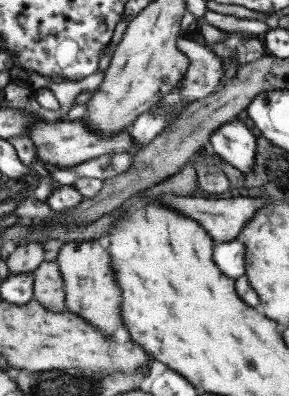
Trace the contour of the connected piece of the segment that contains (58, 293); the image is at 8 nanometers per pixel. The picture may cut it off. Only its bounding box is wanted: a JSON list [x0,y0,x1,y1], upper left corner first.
[31,261,66,312]

